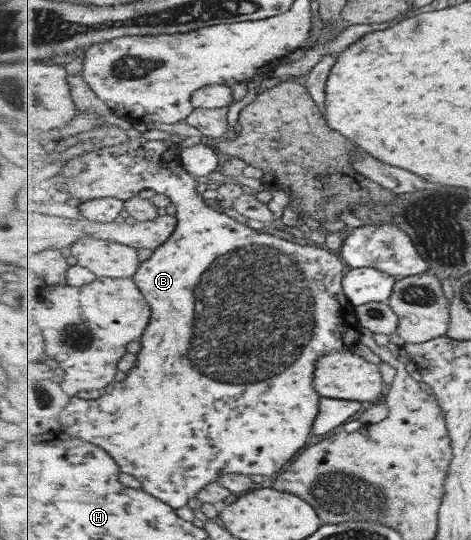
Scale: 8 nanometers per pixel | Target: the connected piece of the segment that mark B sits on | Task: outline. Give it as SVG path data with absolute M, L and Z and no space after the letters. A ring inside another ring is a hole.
M134 128L128 129L127 135L127 141L115 146L85 152L84 155L81 154L69 160L61 168L42 172L40 179L40 194L61 198L72 197L80 203L101 199L102 197L128 200L139 195L143 189L152 189L156 193L164 193L169 197L176 206L178 216L178 225L172 236L161 247L154 250L149 259L141 263L140 271L133 278L136 285L140 287L141 294L144 294L145 300L152 307L152 321L149 322L147 331L145 331L145 337L140 339L143 349L137 355L135 369L127 375L125 381L115 381L111 387L107 387L107 391L103 390L101 396L96 400L66 396L67 403L59 413L60 424L58 430L64 436L79 438L108 450L114 458L117 457L117 463L121 465L121 471L134 475L142 483L143 490L160 498L161 501L173 506L174 509L179 509L179 507L185 507L193 497L198 496L204 487L218 481L222 472L261 476L273 475L273 473L279 474L279 471L293 459L293 455L297 455L305 447L305 443L309 441L309 437L313 433L317 415L320 415L320 395L315 388L317 359L321 355L331 355L336 351L351 351L351 348L359 343L359 339L361 339L362 325L359 318L357 318L356 307L349 302L349 298L345 293L344 278L348 267L338 252L329 253L321 247L303 247L302 244L297 244L297 242L293 242L287 237L262 233L257 229L253 229L249 223L238 223L223 212L211 209L203 201L201 194L196 194L197 187L195 185L197 185L197 181L195 181L193 174L189 173L182 164L180 139L171 136L166 140L147 141L143 137L143 133ZM295 315L297 317L305 315L307 321L311 323L311 327L309 329L295 329Z

